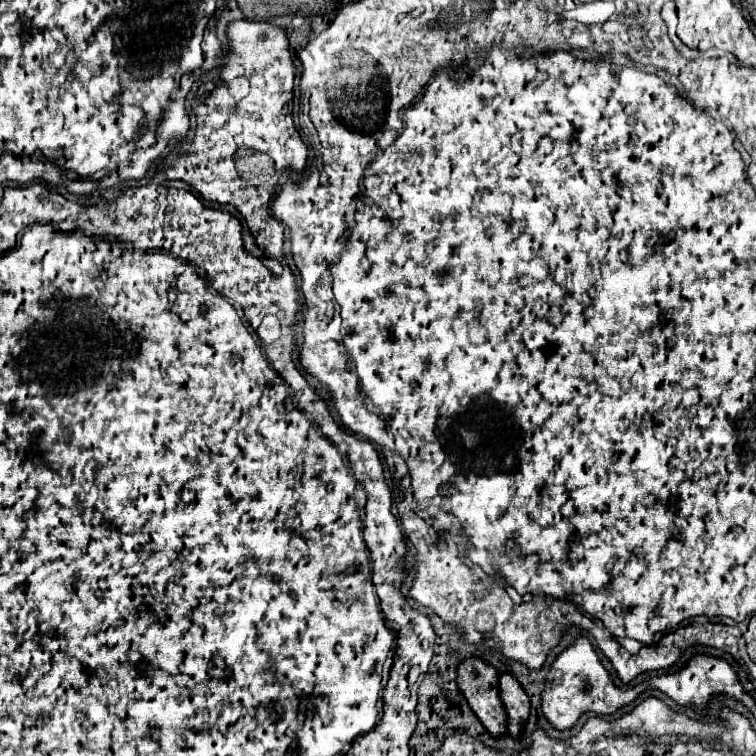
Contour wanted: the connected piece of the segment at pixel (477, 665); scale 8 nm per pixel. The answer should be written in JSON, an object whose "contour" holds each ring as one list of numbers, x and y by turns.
{"contour":[[468,657,458,665,456,683,488,733,494,737,506,733,506,713,498,695,498,671,480,657]]}

